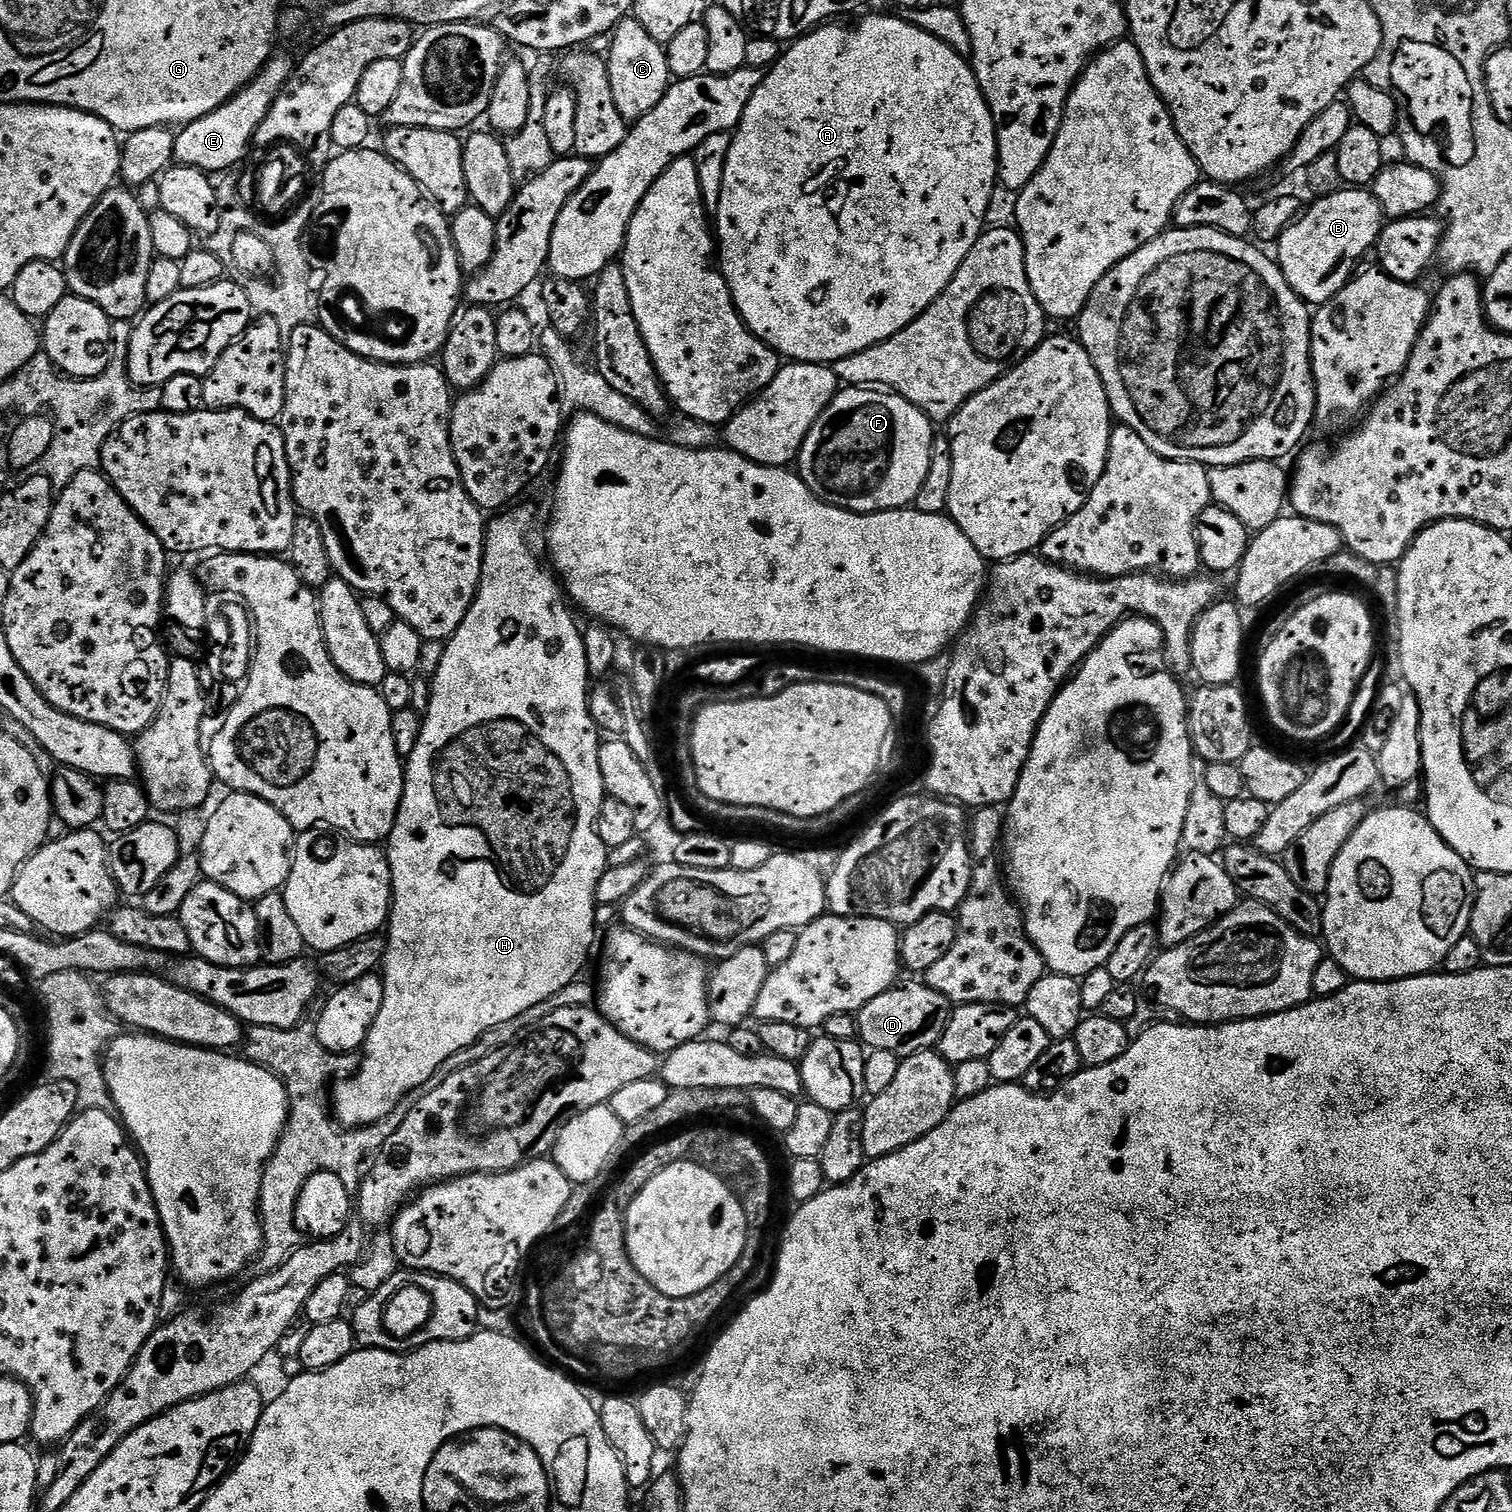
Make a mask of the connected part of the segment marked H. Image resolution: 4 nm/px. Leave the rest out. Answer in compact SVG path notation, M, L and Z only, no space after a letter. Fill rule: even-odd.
M515 508L501 511L487 521L480 590L466 618L462 618L462 626L458 626L451 640L443 645L444 653L440 656L440 665L432 680L428 713L423 713L420 737L414 750L406 757L402 802L394 830L386 841L386 855L392 875L392 906L386 925L382 965L384 1005L382 1010L378 1010L378 1018L374 1018L374 1026L364 1043L364 1061L356 1076L342 1081L337 1088L335 1085L330 1092L330 1108L334 1119L345 1130L366 1128L384 1120L409 1099L407 1096L411 1092L419 1093L425 1086L431 1085L437 1079L436 1071L443 1069L454 1054L466 1050L491 1028L500 1028L506 1022L518 1018L518 1014L526 1014L526 1010L556 996L581 975L580 967L587 962L588 951L596 940L596 887L602 874L609 868L610 851L596 832L596 819L606 798L602 770L598 766L602 732L592 720L590 711L590 677L581 625L576 625L572 617L573 609L561 583L536 553L536 531L539 528L541 531L542 520L540 524L532 508Z

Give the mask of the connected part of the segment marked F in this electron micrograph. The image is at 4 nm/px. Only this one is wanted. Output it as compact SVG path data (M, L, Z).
M845 387L828 403L800 448L798 475L815 496L851 512L909 507L930 470L932 428L927 414L895 392Z

